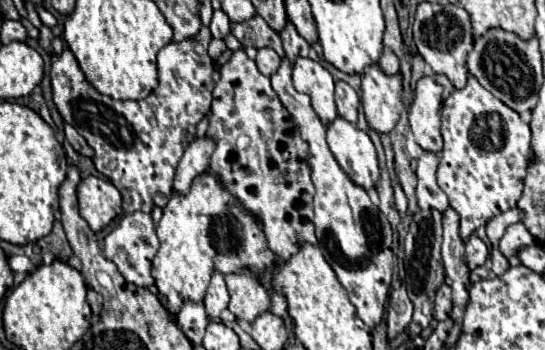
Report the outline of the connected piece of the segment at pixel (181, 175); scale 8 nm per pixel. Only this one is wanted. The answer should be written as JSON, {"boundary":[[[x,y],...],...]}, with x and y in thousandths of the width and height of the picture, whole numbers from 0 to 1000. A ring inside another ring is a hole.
{"boundary":[[[383,389],[358,394],[336,434],[336,451],[325,474],[317,537],[343,543],[343,531],[350,531],[350,509],[358,509],[358,497],[372,497],[372,486],[383,480],[383,451],[391,429],[394,429],[394,406]]]}

